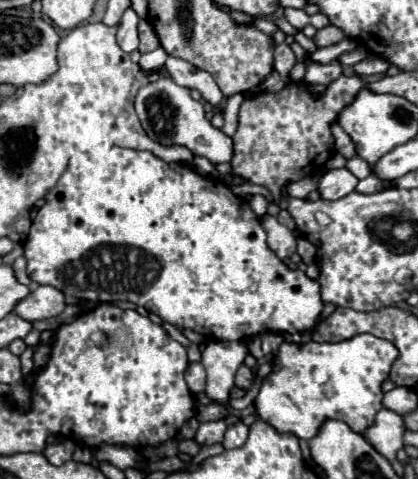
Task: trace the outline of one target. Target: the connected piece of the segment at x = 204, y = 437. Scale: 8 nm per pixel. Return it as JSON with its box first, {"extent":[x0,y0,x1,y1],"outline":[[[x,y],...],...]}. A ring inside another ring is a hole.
{"extent":[194,415,238,445],"outline":[[[230,415],[228,419],[220,419],[220,421],[210,421],[210,423],[202,423],[194,435],[194,441],[198,445],[214,445],[214,443],[220,443],[228,425],[236,423],[238,419],[234,415]]]}

